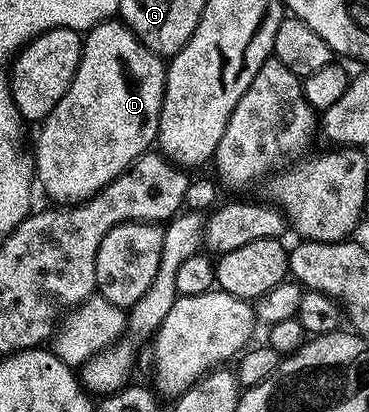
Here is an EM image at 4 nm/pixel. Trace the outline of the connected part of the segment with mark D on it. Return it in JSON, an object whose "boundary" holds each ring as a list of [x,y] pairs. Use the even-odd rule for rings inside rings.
{"boundary":[[[110,20],[107,22],[97,22],[84,35],[81,44],[81,59],[79,60],[79,68],[75,72],[75,76],[71,80],[71,88],[67,88],[67,92],[63,92],[63,100],[59,100],[59,104],[55,104],[55,108],[40,123],[41,131],[37,134],[37,154],[35,150],[35,178],[45,189],[45,194],[49,198],[54,198],[57,204],[76,204],[86,202],[89,198],[95,197],[100,190],[107,184],[111,184],[124,172],[124,170],[133,165],[133,161],[140,154],[146,153],[156,143],[157,129],[159,128],[159,116],[163,108],[163,92],[165,91],[165,67],[166,59],[160,54],[151,52],[151,48],[147,48],[140,40],[132,34],[128,26],[120,20]]]}

